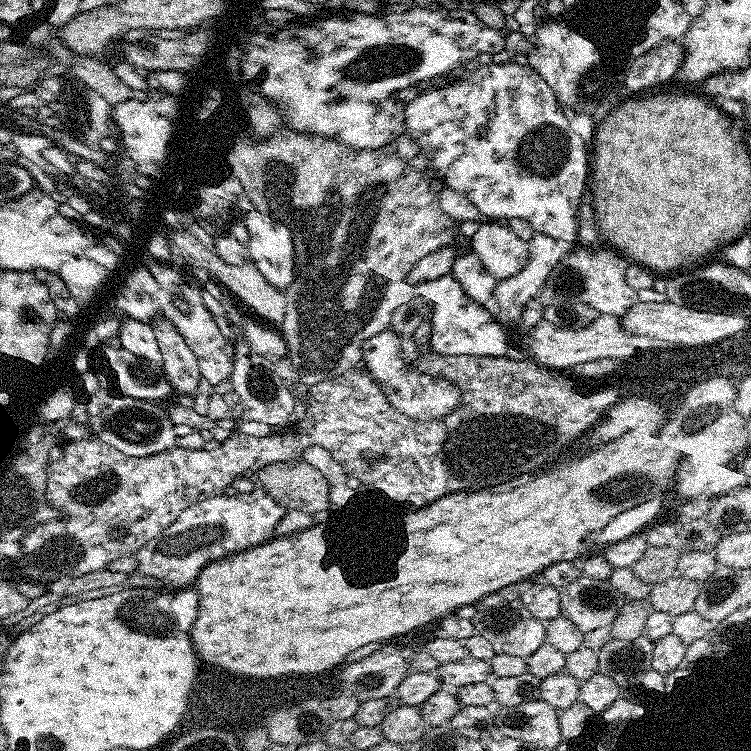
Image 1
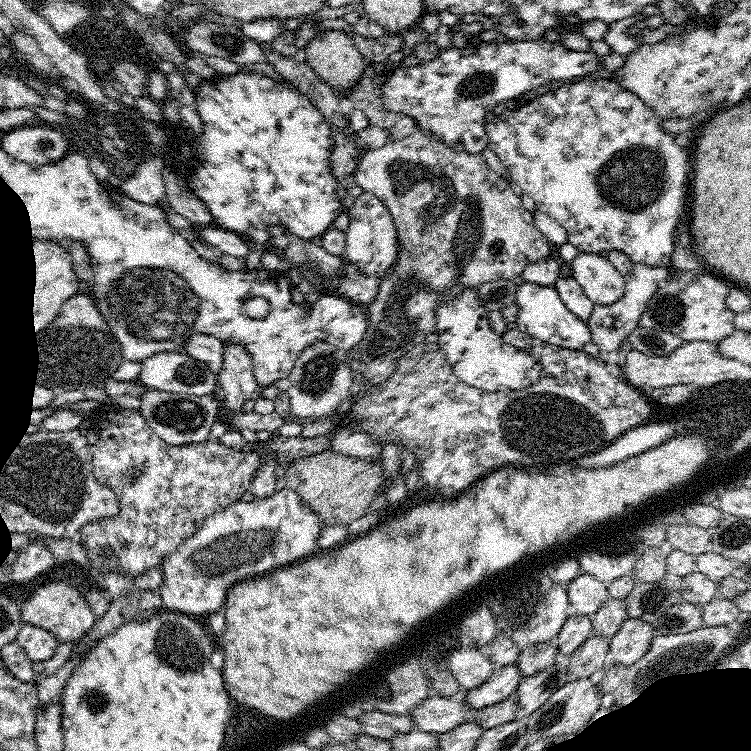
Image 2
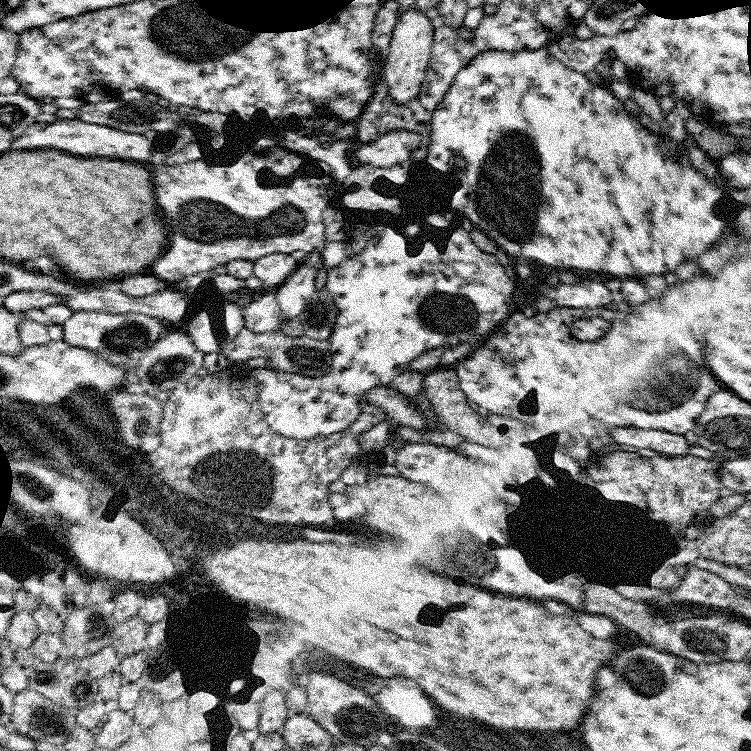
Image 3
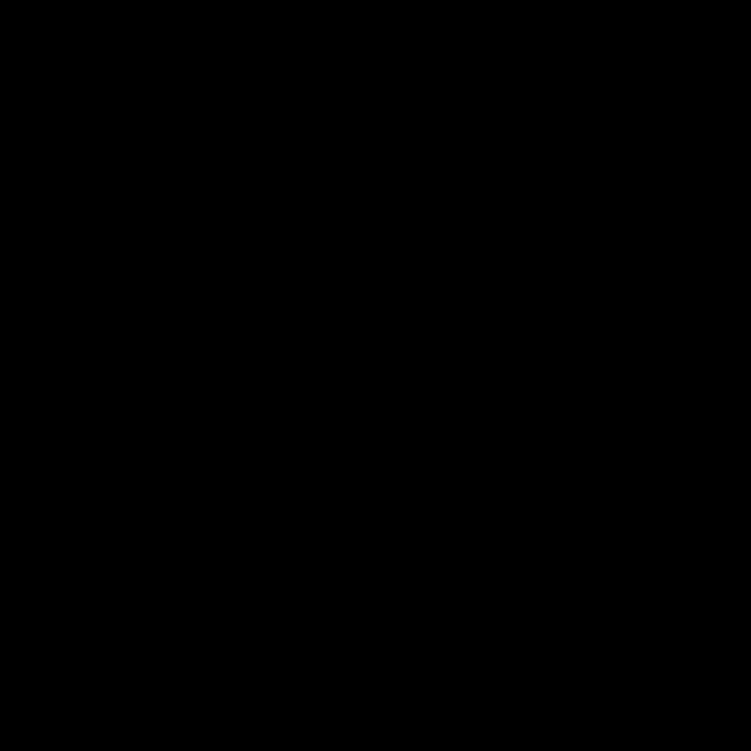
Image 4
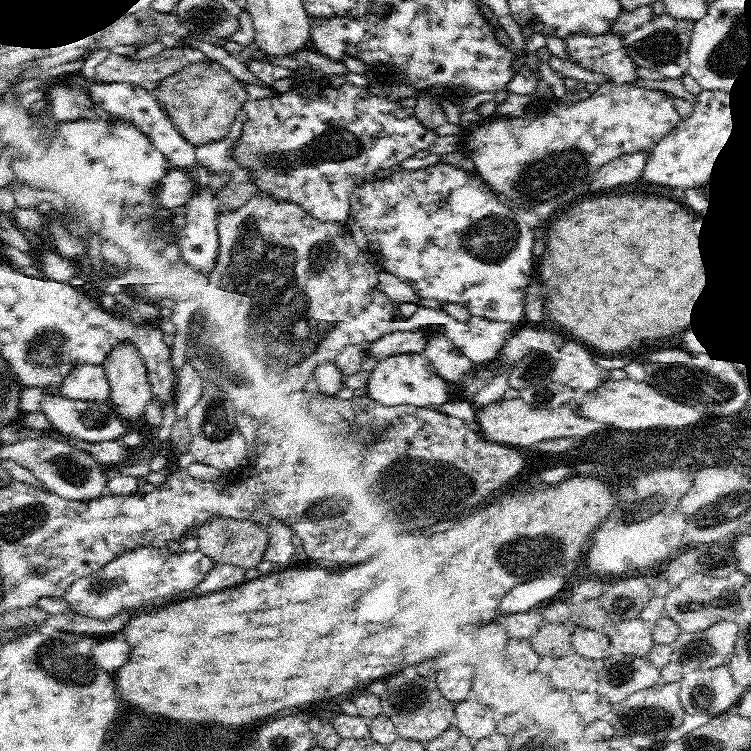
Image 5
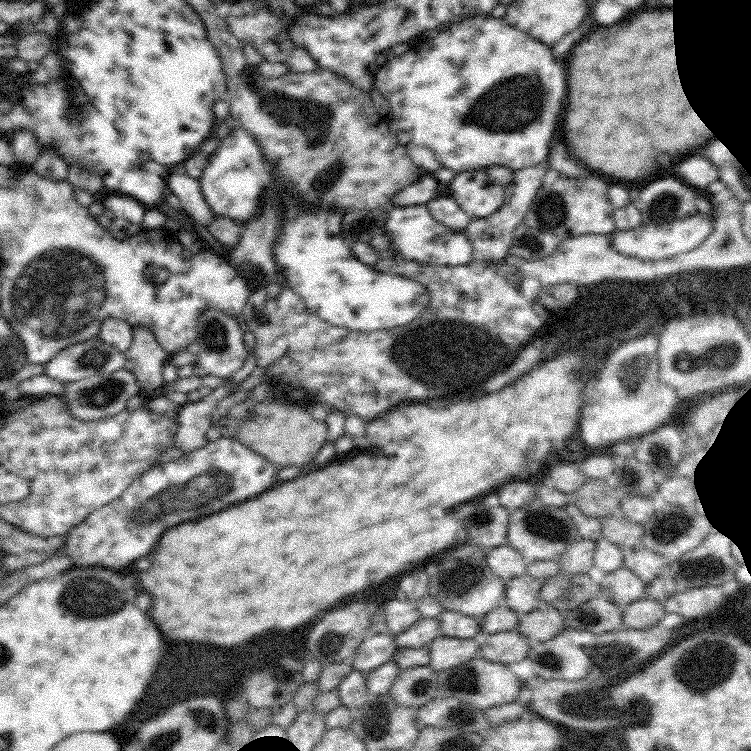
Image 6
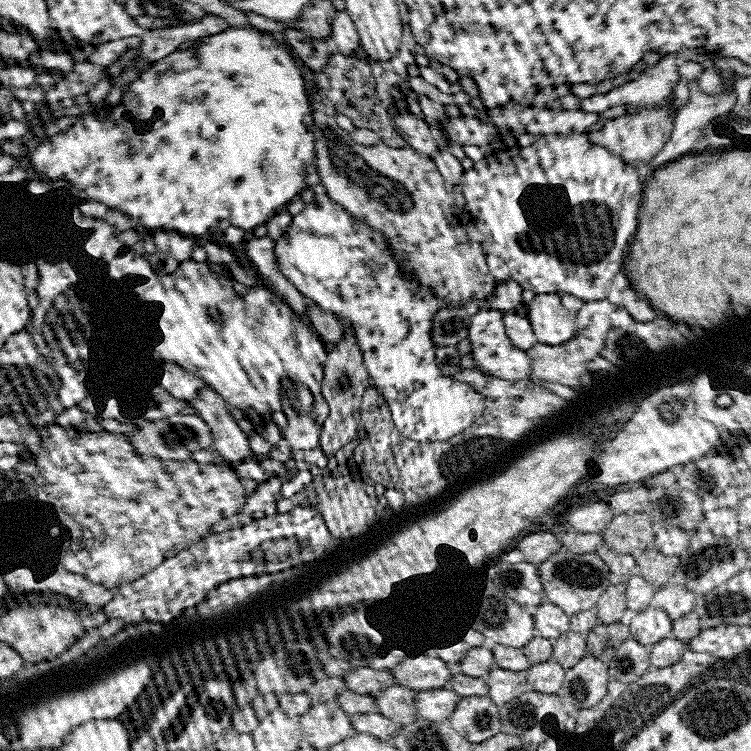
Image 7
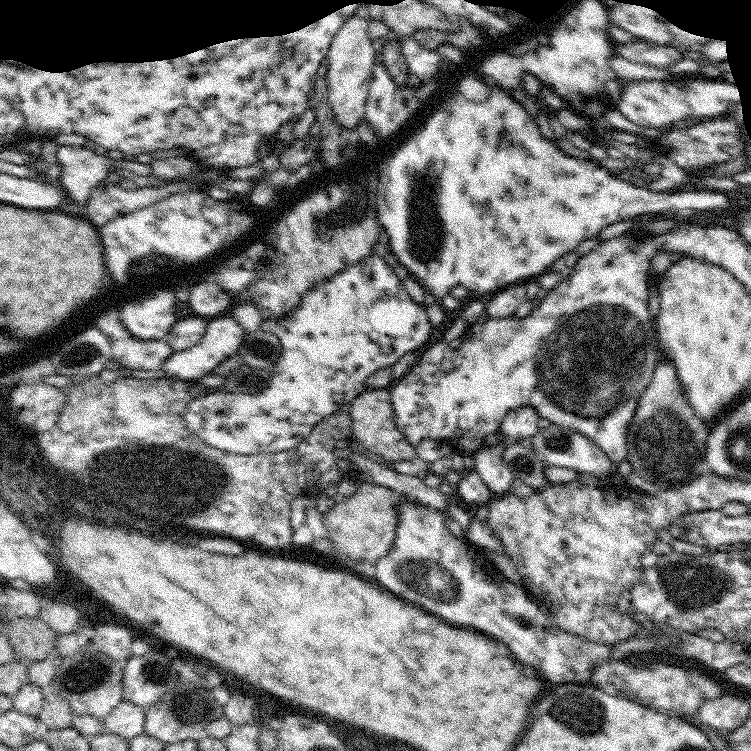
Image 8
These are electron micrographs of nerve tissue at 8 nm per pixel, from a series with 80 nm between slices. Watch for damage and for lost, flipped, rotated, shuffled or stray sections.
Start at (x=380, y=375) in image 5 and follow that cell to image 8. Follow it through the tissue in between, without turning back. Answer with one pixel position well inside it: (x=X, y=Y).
(x=222, y=341)

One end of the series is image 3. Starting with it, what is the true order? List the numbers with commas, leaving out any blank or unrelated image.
3, 8, 7, 6, 2, 1, 5

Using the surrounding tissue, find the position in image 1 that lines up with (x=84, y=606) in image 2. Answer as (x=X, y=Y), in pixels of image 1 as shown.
(x=28, y=590)

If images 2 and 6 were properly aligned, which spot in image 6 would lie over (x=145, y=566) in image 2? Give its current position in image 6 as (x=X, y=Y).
(x=56, y=534)

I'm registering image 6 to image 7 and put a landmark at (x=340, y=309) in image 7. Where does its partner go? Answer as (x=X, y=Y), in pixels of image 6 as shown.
(x=248, y=227)

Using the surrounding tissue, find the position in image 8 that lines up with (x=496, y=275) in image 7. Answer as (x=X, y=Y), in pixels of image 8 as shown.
(x=229, y=290)

